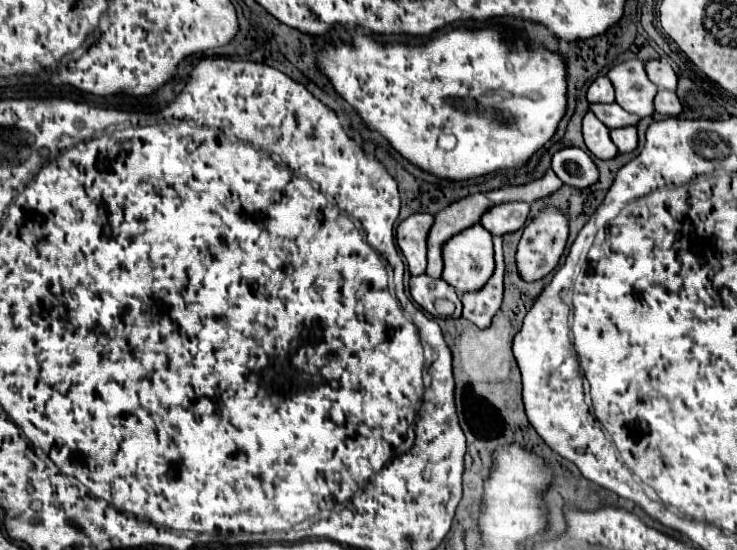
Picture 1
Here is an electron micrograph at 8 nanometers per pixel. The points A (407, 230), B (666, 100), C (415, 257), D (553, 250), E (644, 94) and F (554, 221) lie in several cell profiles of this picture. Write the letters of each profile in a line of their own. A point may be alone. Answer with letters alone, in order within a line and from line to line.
A C
B
D F
E

